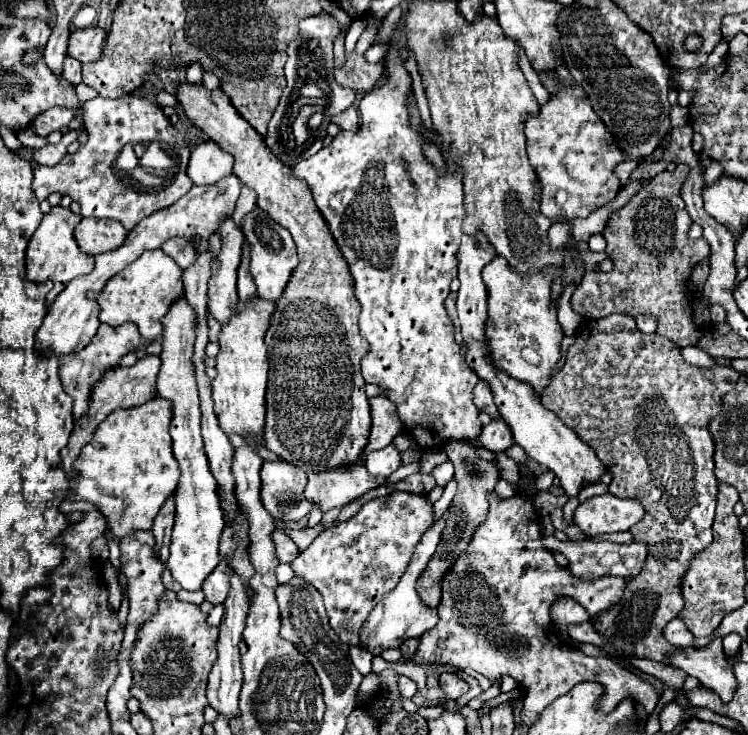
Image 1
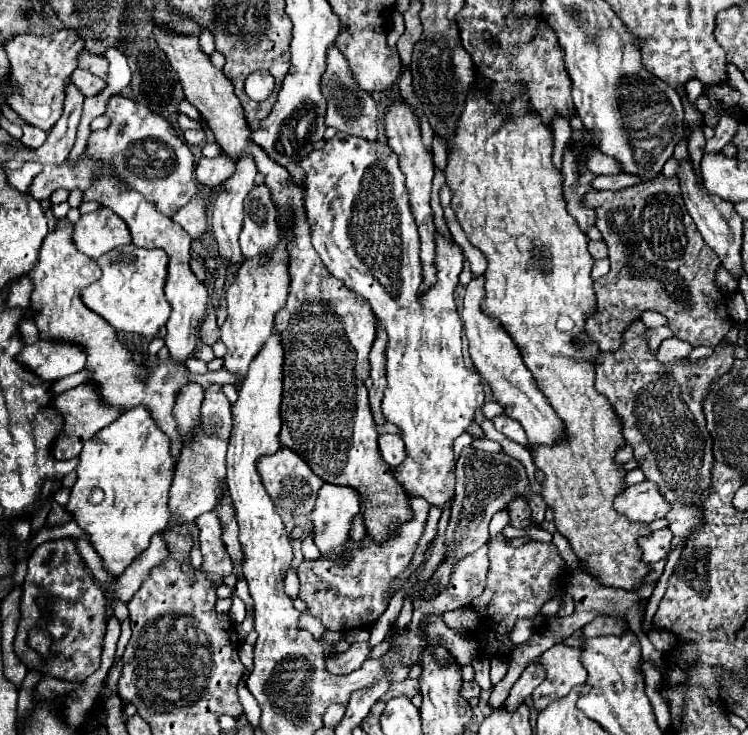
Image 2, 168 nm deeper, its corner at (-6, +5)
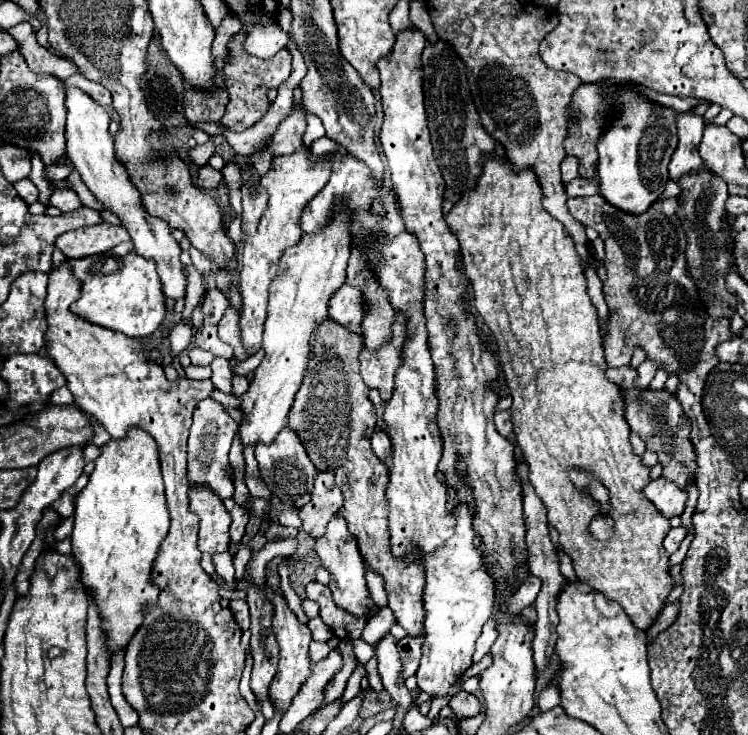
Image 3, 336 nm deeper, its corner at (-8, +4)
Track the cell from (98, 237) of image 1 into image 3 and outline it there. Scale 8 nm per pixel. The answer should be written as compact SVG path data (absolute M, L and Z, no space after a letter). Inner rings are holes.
M103 222L103 224L65 232L57 238L55 246L67 258L85 258L91 254L107 252L121 242L129 242L129 232L123 226L113 226Z

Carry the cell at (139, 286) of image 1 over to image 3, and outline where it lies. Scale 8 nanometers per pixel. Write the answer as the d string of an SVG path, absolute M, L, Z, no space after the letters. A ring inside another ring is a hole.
M133 242L115 246L109 252L69 260L73 276L81 282L81 296L71 306L73 314L89 320L91 324L121 332L129 338L143 338L153 334L165 318L165 298L161 280L153 260L135 254Z

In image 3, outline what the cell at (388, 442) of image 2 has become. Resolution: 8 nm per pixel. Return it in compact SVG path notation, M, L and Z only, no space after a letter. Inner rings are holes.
M383 430L381 432L375 432L371 436L371 448L373 448L373 452L375 452L375 456L379 460L385 460L387 454L391 452L391 440L389 440L389 436Z

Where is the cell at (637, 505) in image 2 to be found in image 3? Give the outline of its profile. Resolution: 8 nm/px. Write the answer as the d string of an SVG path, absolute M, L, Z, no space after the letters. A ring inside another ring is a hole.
M665 476L651 480L645 488L643 494L657 506L657 510L665 516L665 518L673 518L673 516L681 516L685 510L685 502L687 502L687 492L681 490L679 486L675 486L671 480L665 480Z

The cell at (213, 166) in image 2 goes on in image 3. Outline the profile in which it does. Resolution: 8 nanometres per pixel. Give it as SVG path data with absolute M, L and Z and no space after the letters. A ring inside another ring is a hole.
M205 164L205 166L199 168L199 176L197 176L197 186L199 188L213 190L213 188L217 188L221 184L221 180L223 180L223 174L219 170L211 168L209 164Z

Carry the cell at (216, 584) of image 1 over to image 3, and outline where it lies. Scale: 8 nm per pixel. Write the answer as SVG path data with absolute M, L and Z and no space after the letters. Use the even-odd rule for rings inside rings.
M189 484L191 512L201 518L199 528L199 546L201 552L225 552L229 542L229 524L231 516L223 506L223 500L205 484Z

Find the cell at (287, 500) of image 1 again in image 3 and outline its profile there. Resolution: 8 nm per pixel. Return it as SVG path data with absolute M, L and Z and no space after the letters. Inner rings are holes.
M285 426L271 444L257 444L255 446L255 458L259 462L261 478L269 486L271 494L281 500L281 504L301 508L303 504L309 502L309 496L311 496L311 490L313 490L313 480L317 476L317 468L309 460L307 452L305 452L305 446L301 444L295 430Z

